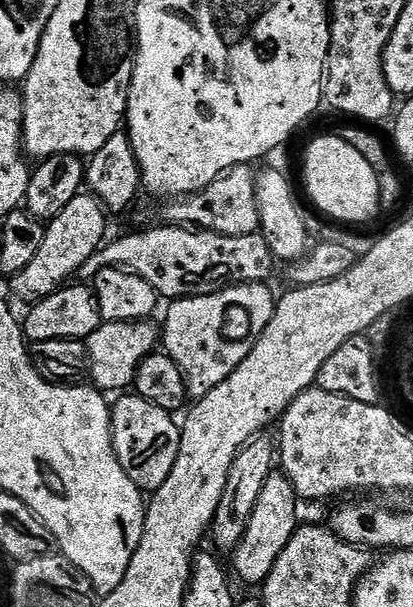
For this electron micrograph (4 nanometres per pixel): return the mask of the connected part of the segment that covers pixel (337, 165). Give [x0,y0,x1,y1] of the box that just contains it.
[303,134,381,224]

